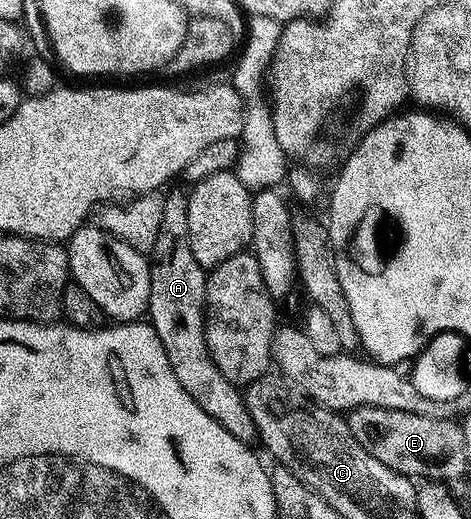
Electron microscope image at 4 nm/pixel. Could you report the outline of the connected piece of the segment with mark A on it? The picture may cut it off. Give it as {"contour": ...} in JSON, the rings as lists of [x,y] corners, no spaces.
{"contour":[[[165,222],[157,236],[155,249],[149,254],[151,266],[151,293],[147,303],[146,315],[149,323],[157,330],[161,344],[165,346],[165,354],[169,354],[169,366],[173,366],[173,374],[177,374],[177,382],[185,386],[185,394],[209,414],[233,438],[245,445],[256,439],[253,418],[247,409],[244,393],[234,384],[230,384],[217,370],[211,361],[205,338],[205,301],[207,299],[208,273],[193,258],[193,250],[186,239],[179,238],[174,244],[171,241],[171,224]]]}

